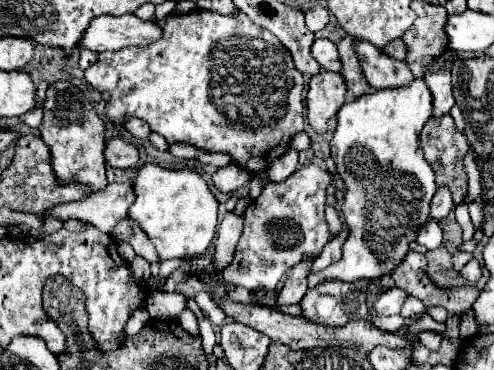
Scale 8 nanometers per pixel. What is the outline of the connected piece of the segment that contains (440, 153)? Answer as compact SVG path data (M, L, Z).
M445 114L443 118L431 118L423 126L423 130L421 130L421 148L425 152L425 160L429 162L429 166L435 172L437 186L447 186L453 194L455 204L463 202L465 194L467 194L467 174L465 174L465 168L463 168L463 156L469 150L469 142L461 132L457 132L457 128L453 124L453 118L449 114Z

